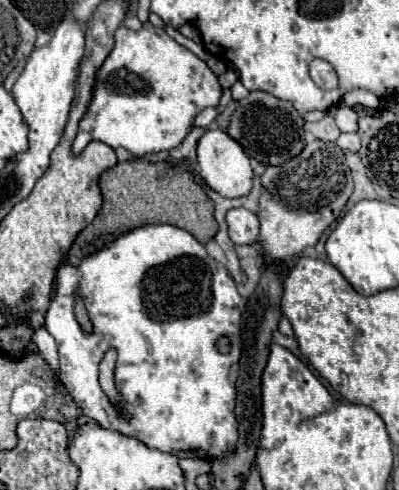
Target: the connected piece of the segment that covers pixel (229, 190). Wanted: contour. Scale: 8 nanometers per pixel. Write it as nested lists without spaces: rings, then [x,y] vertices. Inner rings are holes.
[[[209,129],[197,145],[197,161],[199,161],[199,177],[213,191],[217,191],[219,195],[233,199],[233,197],[243,197],[251,191],[251,187],[253,187],[253,169],[251,169],[249,157],[241,149],[241,145],[237,145],[237,141],[233,141],[227,135],[227,131]]]

